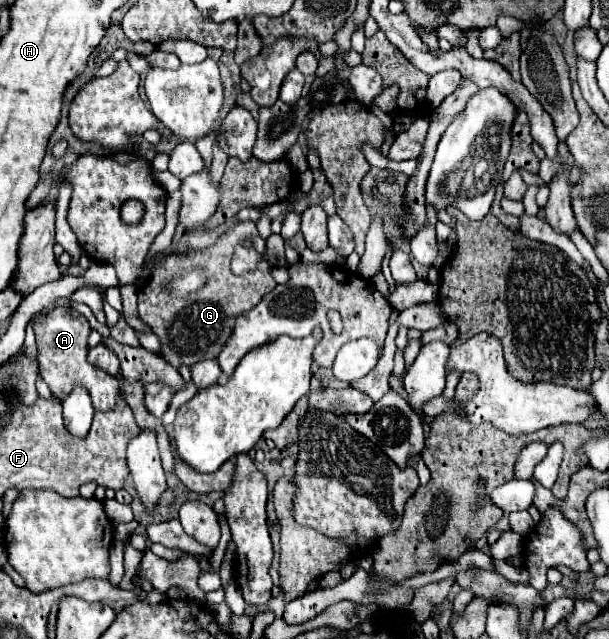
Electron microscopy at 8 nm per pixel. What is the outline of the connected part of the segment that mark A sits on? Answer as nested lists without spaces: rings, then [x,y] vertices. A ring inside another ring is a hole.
[[[57,306],[50,308],[44,317],[36,317],[33,328],[36,334],[36,344],[38,344],[40,376],[50,386],[52,394],[58,400],[64,400],[76,386],[82,386],[90,392],[90,398],[96,410],[112,410],[118,400],[120,384],[114,376],[110,376],[108,372],[102,372],[98,366],[86,360],[88,334],[90,334],[88,320],[72,308]]]

